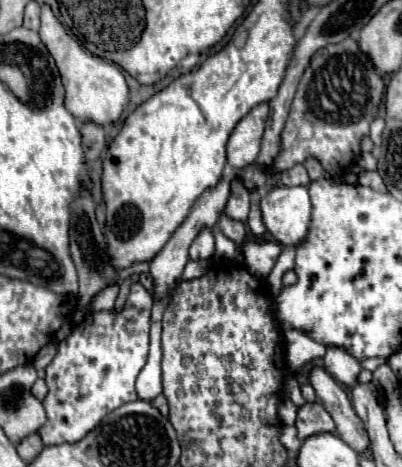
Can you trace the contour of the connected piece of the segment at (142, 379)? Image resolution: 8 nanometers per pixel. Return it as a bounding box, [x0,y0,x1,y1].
[136,298,168,400]

